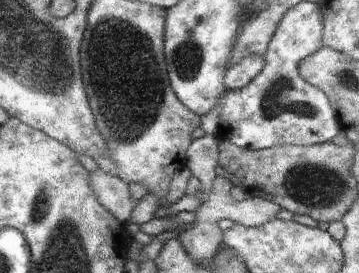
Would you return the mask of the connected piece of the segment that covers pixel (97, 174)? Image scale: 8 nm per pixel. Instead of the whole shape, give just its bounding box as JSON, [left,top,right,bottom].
[89,169,139,227]

